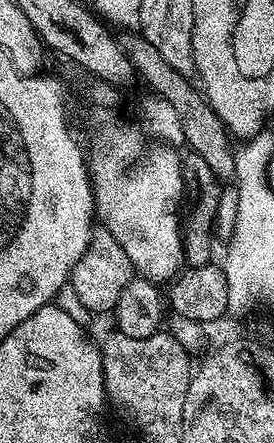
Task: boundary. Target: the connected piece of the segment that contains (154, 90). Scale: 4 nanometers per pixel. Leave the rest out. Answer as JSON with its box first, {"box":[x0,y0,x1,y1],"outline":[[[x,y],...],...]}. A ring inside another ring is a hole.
{"box":[116,31,235,178],"outline":[[[122,31],[116,38],[124,55],[131,61],[135,74],[139,78],[143,77],[150,84],[149,92],[153,96],[162,97],[164,103],[170,104],[176,110],[176,116],[180,119],[180,131],[184,131],[185,148],[189,152],[201,155],[218,178],[233,178],[235,146],[230,145],[232,134],[226,130],[220,115],[212,111],[201,88],[189,76],[173,70],[168,63],[164,63],[160,51],[156,51],[156,47],[152,47],[152,43],[148,43],[148,39],[144,39],[141,32]]]}

